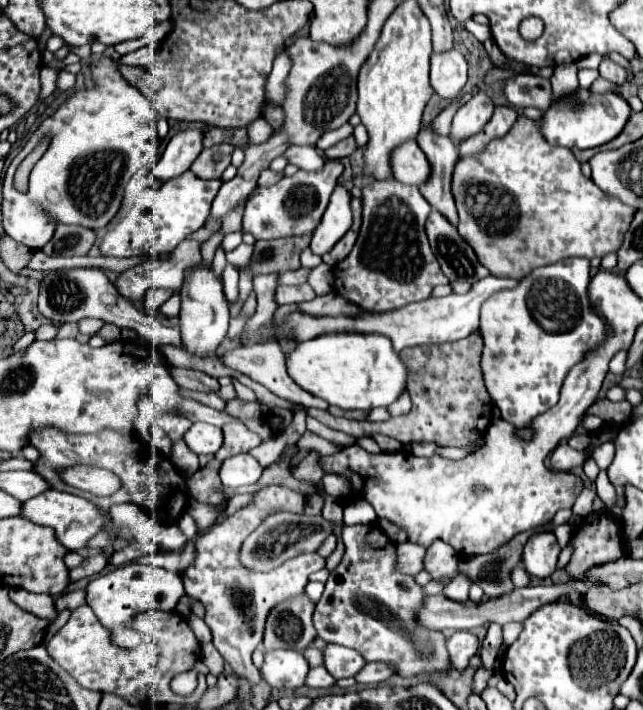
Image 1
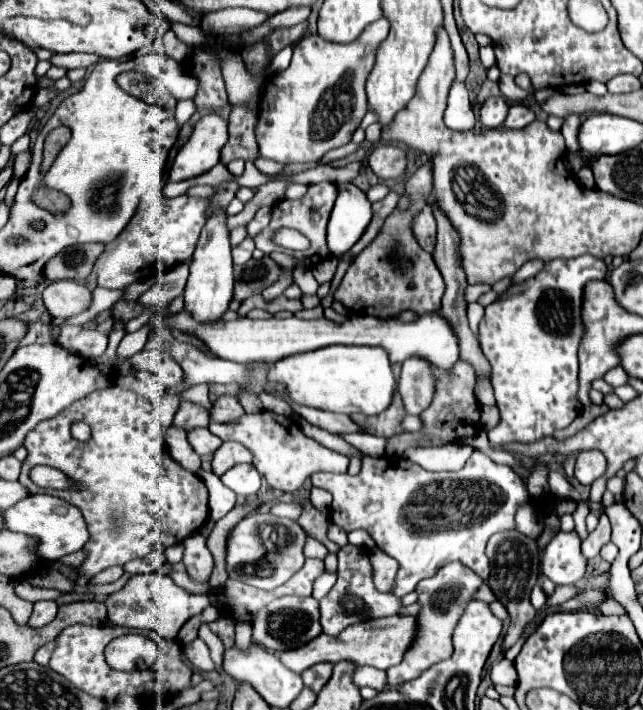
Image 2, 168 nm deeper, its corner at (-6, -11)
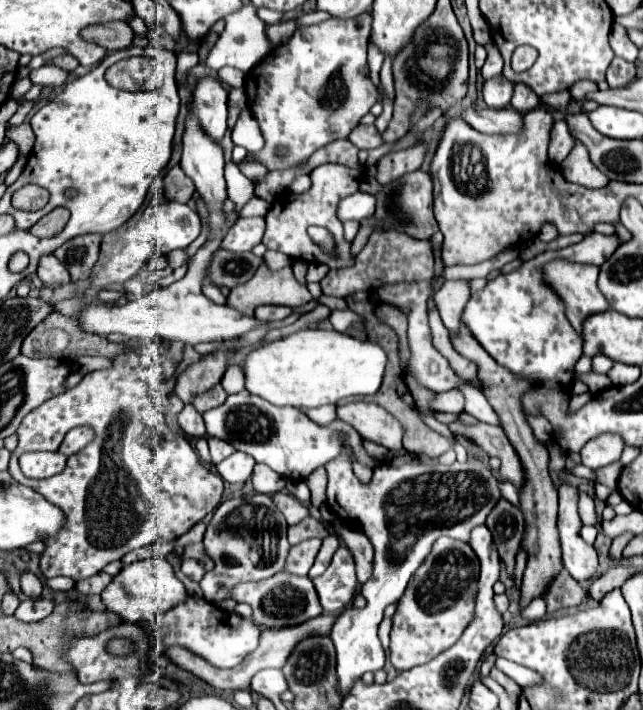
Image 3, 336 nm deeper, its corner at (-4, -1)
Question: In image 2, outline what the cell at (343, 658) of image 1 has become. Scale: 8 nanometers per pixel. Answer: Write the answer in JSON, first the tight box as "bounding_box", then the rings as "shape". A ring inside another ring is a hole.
{"bounding_box":[354,666,386,692],"shape":[[[360,666],[354,674],[356,686],[370,686],[376,692],[382,692],[386,688],[386,672],[372,668],[372,666]]]}

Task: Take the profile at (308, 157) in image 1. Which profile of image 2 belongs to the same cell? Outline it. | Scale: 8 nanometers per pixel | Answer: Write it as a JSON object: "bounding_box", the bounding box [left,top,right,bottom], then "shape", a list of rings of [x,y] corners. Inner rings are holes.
{"bounding_box":[328,184,372,256],"shape":[[[338,184],[338,190],[340,196],[328,222],[328,248],[334,256],[346,254],[372,220],[370,202],[356,184]]]}

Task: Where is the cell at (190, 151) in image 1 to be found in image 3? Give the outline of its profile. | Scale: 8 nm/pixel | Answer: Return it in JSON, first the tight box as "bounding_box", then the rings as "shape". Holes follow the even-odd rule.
{"bounding_box":[192,78,228,142],"shape":[[[202,78],[194,92],[192,114],[198,120],[200,128],[214,140],[220,142],[226,132],[228,118],[228,92],[214,78]]]}

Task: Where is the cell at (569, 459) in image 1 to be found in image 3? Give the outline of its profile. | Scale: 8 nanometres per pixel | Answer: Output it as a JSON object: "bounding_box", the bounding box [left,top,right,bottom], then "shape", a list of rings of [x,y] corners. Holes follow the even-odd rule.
{"bounding_box":[580,434,622,470],"shape":[[[602,434],[602,438],[590,440],[580,450],[580,460],[584,466],[598,470],[616,462],[622,454],[622,448],[622,438],[618,438],[618,434]]]}

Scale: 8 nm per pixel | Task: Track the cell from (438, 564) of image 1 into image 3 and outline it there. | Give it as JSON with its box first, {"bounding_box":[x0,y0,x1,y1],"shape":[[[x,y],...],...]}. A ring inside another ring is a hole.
{"bounding_box":[390,538,480,672],"shape":[[[438,538],[426,562],[410,580],[406,594],[398,600],[390,632],[390,662],[398,672],[430,662],[462,636],[474,616],[478,572],[480,562],[468,544],[462,546],[452,538]]]}

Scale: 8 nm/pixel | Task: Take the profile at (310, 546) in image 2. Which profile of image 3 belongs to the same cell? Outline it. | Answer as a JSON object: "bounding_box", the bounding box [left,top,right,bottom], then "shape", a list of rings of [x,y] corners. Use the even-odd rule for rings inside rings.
{"bounding_box":[272,492,310,524],"shape":[[[278,492],[278,494],[272,494],[272,498],[278,502],[278,508],[282,508],[282,514],[286,516],[288,524],[298,524],[298,522],[302,522],[304,518],[310,516],[308,506],[304,506],[302,502],[298,502],[298,500],[296,500],[294,496],[290,496],[290,494]]]}

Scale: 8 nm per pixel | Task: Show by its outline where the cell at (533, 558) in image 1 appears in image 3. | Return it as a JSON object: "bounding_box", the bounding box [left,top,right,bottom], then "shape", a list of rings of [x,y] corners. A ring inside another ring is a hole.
{"bounding_box":[558,484,598,582],"shape":[[[562,484],[558,488],[560,510],[558,510],[558,532],[562,546],[562,564],[570,572],[570,576],[578,582],[586,582],[596,574],[598,554],[594,546],[586,544],[580,538],[580,516],[578,516],[578,490]]]}

